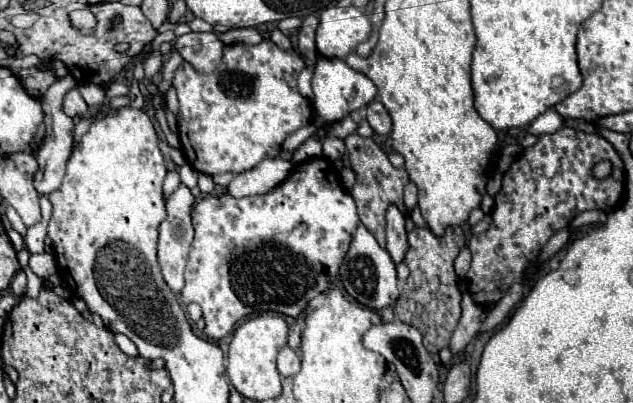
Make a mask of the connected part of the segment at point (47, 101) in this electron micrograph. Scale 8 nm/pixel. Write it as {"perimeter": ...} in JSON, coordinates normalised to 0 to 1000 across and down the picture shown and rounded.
{"perimeter":[[[107,184],[104,191],[84,203],[77,213],[77,223],[65,243],[68,278],[71,278],[74,333],[71,333],[71,352],[68,352],[65,372],[58,377],[62,422],[52,437],[52,457],[55,457],[55,471],[62,481],[77,481],[77,476],[84,476],[84,471],[90,471],[96,462],[96,447],[103,437],[103,412],[109,402],[109,377],[115,377],[115,298],[109,288],[103,288],[98,261],[104,231],[122,213],[118,206],[118,196],[112,184]]]}

